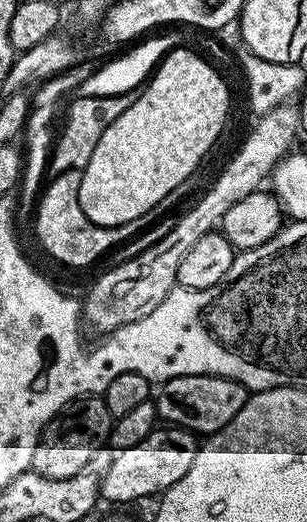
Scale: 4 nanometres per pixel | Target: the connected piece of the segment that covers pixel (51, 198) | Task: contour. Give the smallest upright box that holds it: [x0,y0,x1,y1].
[35,171,131,267]

